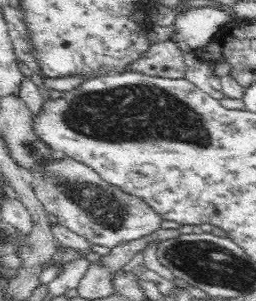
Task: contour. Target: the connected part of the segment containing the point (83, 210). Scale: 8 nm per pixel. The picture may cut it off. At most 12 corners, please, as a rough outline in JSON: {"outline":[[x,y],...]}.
{"outline":[[69,157],[30,170],[59,225],[113,248],[161,228],[139,197]]}

